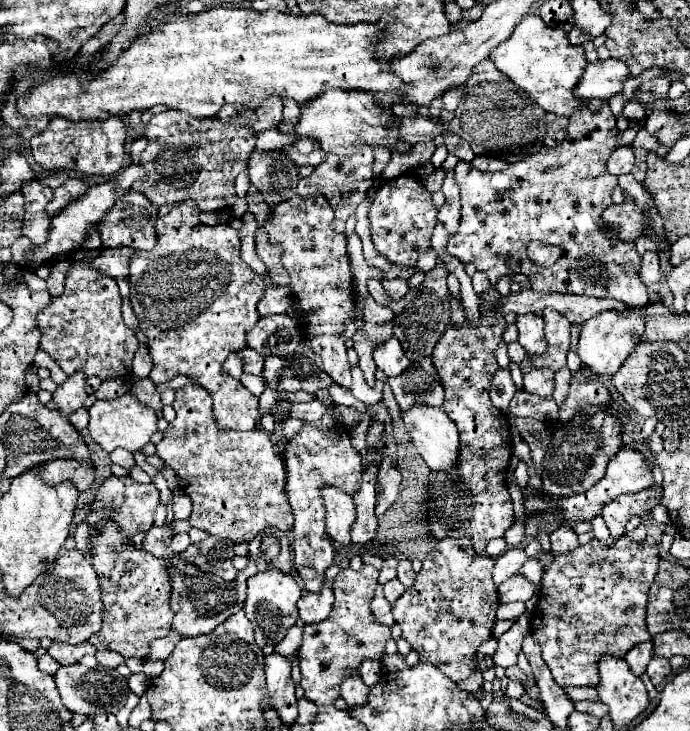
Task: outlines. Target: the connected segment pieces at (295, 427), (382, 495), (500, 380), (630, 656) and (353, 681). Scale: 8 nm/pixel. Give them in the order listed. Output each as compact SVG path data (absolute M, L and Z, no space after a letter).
M288 418L286 420L286 424L284 424L284 436L286 436L286 440L292 440L292 436L296 436L296 432L300 432L300 428L304 426L306 422L304 420L296 420L296 418Z
M384 458L378 468L378 502L376 502L376 518L382 518L382 514L394 504L398 488L400 488L402 476L400 470L394 466L392 458Z
M498 368L494 378L492 378L492 386L490 386L490 400L492 404L498 408L498 402L510 402L514 396L514 380L510 376L508 368Z
M648 640L648 642L636 644L636 648L628 650L628 654L624 656L624 660L628 662L630 670L632 670L636 676L640 676L640 674L646 670L646 666L648 666L648 662L650 662L652 656L654 656L654 642Z
M350 676L342 682L342 698L350 708L364 706L368 700L368 686L362 682L360 676Z

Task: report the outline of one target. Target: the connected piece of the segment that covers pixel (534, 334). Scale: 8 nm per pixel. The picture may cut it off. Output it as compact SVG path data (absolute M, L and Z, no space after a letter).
M538 314L516 316L516 326L518 326L518 342L526 348L528 354L542 354L546 350L544 322Z

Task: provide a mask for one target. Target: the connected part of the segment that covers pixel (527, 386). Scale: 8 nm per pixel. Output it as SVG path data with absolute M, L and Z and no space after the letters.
M536 370L524 374L524 390L538 396L548 396L554 390L554 372L550 370Z

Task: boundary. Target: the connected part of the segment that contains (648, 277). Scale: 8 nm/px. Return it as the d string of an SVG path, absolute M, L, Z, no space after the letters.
M646 252L642 256L642 268L640 268L640 278L642 282L652 288L654 292L660 292L660 278L662 278L662 272L660 272L660 258L656 252Z

